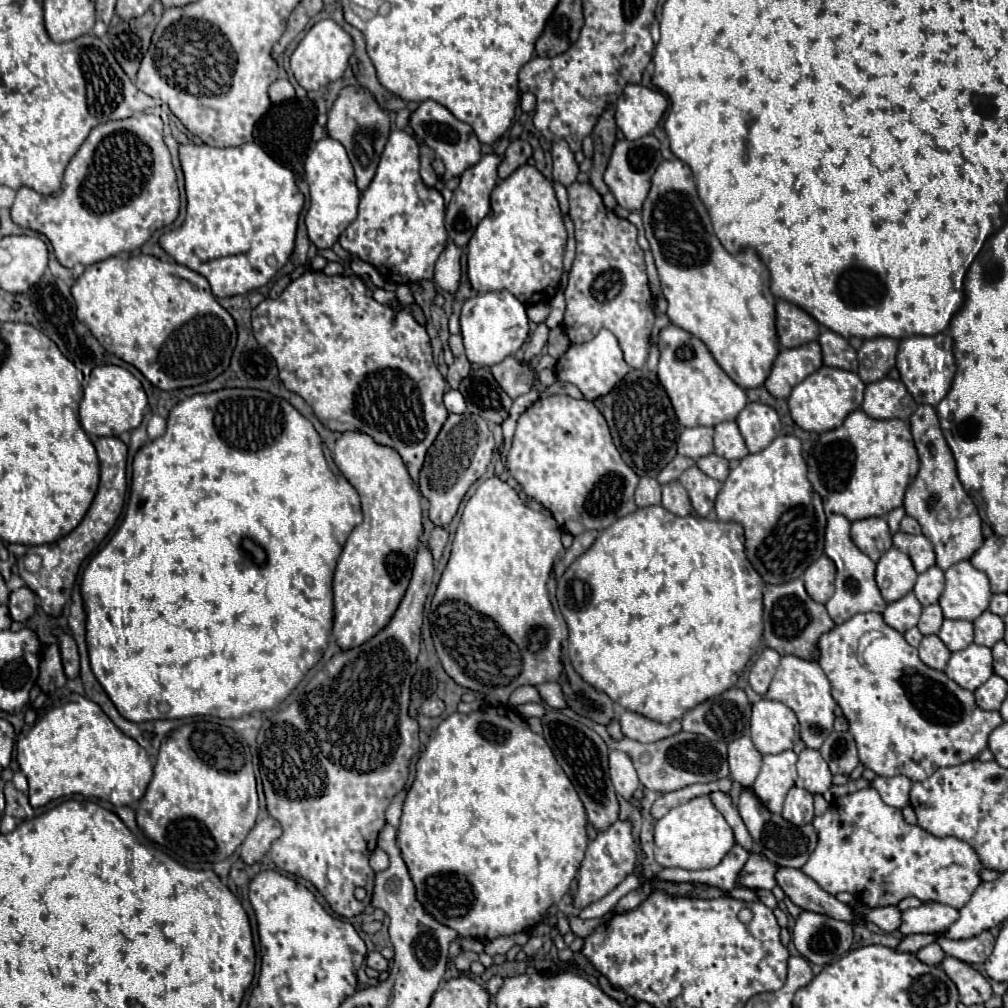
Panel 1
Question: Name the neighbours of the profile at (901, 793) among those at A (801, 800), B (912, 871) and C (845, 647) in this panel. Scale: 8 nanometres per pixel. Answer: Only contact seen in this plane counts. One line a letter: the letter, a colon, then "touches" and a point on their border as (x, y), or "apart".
A: apart
B: touches (883, 800)
C: touches (896, 775)

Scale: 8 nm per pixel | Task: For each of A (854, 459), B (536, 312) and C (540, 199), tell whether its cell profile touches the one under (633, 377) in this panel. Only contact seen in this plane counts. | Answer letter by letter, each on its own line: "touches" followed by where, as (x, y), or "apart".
A: apart
B: apart
C: apart

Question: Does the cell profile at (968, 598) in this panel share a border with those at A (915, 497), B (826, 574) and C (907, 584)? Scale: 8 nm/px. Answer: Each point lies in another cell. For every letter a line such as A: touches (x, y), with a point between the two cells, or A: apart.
A: touches (957, 562)
B: apart
C: apart

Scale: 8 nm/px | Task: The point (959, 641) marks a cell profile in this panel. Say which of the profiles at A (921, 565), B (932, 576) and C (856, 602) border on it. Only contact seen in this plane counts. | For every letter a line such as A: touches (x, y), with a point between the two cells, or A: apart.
A: apart
B: apart
C: apart

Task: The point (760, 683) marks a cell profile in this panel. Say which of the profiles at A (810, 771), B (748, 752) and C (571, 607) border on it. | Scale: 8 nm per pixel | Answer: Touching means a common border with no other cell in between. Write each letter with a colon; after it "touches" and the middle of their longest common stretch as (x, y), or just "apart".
A: apart
B: apart
C: touches (753, 658)

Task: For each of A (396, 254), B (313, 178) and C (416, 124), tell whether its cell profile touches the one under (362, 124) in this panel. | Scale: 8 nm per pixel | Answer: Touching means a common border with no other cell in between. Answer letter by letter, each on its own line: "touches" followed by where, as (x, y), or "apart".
A: touches (379, 162)
B: touches (348, 158)
C: apart

